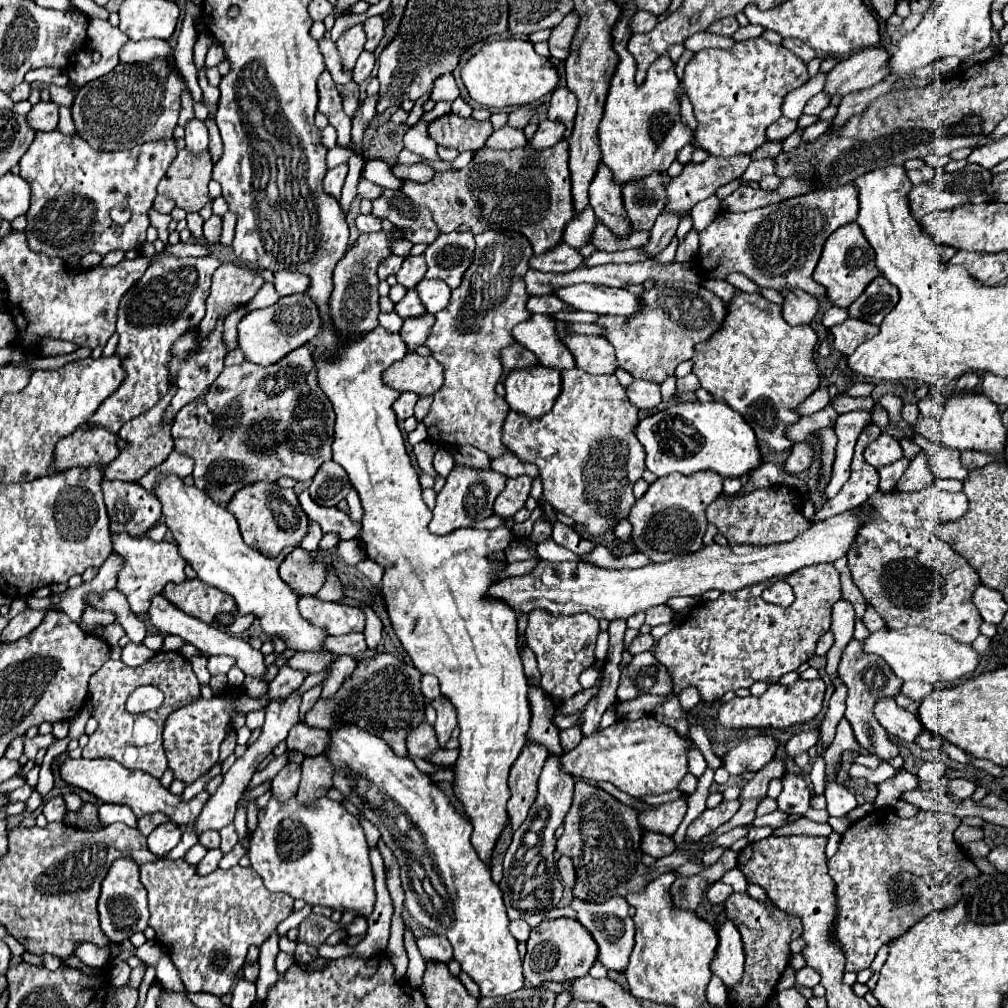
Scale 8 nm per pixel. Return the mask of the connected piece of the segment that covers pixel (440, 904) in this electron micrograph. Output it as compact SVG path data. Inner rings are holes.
M335 724L329 732L331 750L327 758L335 764L335 788L341 790L379 830L385 844L393 850L405 890L407 912L427 930L443 934L453 946L453 956L461 964L461 970L471 976L479 986L479 998L507 996L523 988L521 956L517 952L517 940L511 936L507 924L507 912L499 886L491 880L491 870L479 860L471 846L471 824L449 802L447 794L439 790L433 780L419 772L411 760L397 756L379 736L363 732L353 724Z

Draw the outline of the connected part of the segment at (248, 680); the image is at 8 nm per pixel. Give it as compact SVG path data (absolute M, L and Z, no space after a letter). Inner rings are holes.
M246 676L241 688L248 696L251 696L252 698L258 698L267 692L268 684L260 679Z

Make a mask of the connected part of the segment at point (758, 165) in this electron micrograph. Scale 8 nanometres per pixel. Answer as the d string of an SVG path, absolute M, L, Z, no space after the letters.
M765 158L765 160L755 160L749 164L749 168L741 174L741 184L751 184L751 182L761 182L761 178L769 176L775 172L773 166L773 158Z

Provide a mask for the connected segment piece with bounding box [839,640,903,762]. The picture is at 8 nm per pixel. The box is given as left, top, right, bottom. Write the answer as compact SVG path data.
M851 640L847 644L847 648L843 650L843 656L841 656L841 662L839 662L839 678L847 686L845 718L849 720L859 746L865 748L871 756L877 756L881 762L889 762L895 756L899 756L899 748L893 742L889 742L887 730L877 722L877 718L873 714L873 706L881 698L895 698L901 692L903 680L899 680L891 672L891 668L887 668L887 664L883 664L883 660L879 660L877 656L863 656L861 646L863 644L859 640Z

